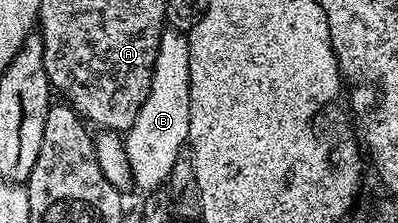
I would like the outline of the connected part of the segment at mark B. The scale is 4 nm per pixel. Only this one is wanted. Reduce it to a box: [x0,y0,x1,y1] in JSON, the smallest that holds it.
[124,28,189,192]

